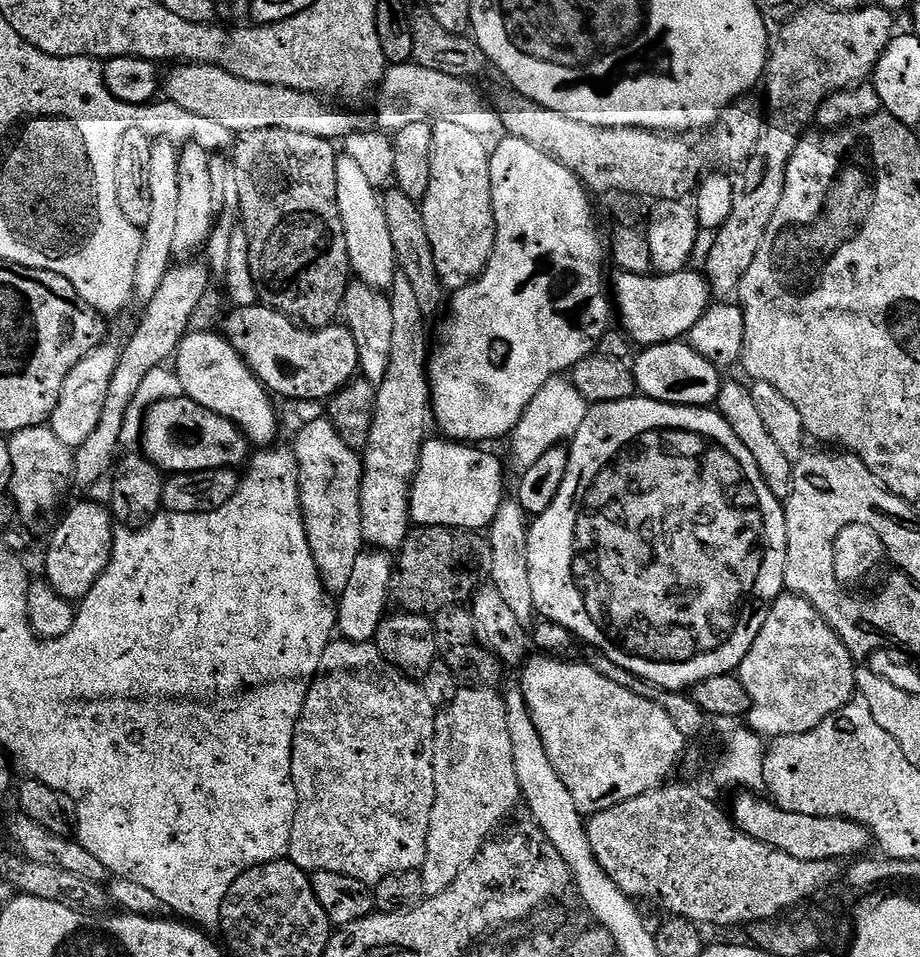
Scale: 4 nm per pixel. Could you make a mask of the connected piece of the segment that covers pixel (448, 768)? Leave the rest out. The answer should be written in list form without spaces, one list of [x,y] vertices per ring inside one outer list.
[[[461,687],[454,702],[437,711],[434,782],[436,797],[434,810],[430,810],[426,862],[419,869],[425,897],[442,894],[505,823],[512,807],[521,803],[506,706],[496,688]]]

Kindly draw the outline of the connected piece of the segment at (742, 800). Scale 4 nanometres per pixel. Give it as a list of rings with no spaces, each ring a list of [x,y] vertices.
[[[760,794],[737,796],[740,797],[737,798],[736,805],[730,808],[730,815],[736,821],[736,825],[746,834],[750,834],[750,838],[758,838],[758,842],[766,842],[794,858],[802,858],[806,862],[843,861],[844,856],[863,857],[873,847],[872,831],[853,820],[837,816],[794,814],[790,810],[778,807],[771,799]]]

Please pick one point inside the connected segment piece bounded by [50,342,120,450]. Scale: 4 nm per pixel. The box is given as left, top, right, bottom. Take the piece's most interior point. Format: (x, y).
(84, 393)

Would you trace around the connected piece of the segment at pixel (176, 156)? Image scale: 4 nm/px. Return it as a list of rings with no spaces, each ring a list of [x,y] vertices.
[[[171,139],[152,140],[150,150],[150,211],[148,223],[143,225],[144,245],[138,254],[136,267],[136,292],[147,298],[162,286],[162,278],[173,263],[172,243],[178,219],[178,166],[180,165],[180,148]]]

